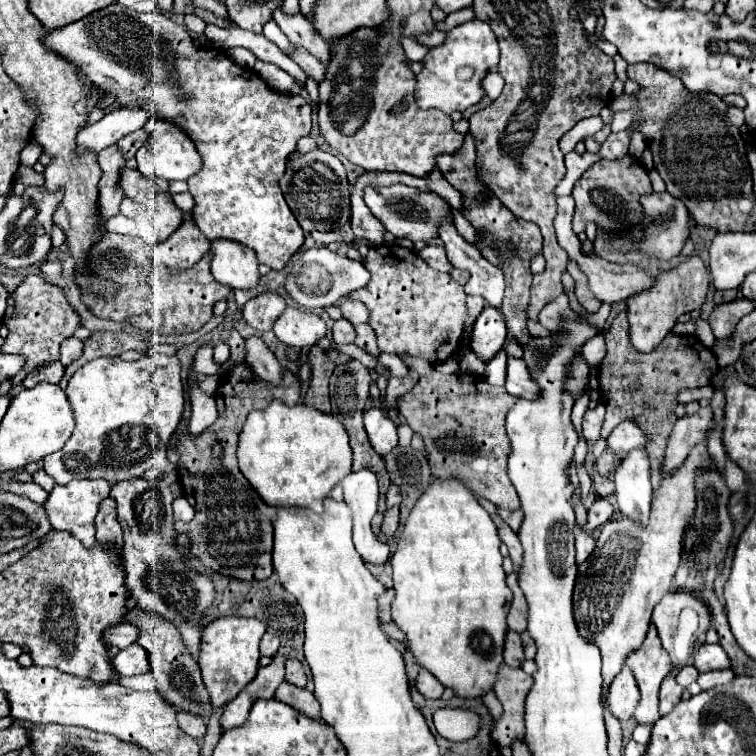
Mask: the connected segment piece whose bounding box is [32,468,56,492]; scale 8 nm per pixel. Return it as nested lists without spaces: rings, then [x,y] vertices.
[[[40,468],[38,472],[32,474],[32,480],[34,480],[38,486],[42,486],[46,492],[50,492],[50,490],[54,488],[54,484],[56,484],[56,482],[54,482],[54,480],[52,480],[52,478],[42,470],[42,468]]]

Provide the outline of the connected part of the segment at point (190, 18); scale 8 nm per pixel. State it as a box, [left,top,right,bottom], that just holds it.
[184,14,206,34]

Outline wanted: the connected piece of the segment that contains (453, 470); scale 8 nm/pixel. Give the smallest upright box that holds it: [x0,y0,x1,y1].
[396,372,520,510]

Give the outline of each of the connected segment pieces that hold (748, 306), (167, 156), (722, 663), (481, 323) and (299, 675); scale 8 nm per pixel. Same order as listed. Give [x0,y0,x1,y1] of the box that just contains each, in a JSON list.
[[710,298,754,340],[136,120,202,180],[694,644,730,672],[470,306,508,362],[286,660,306,688]]

